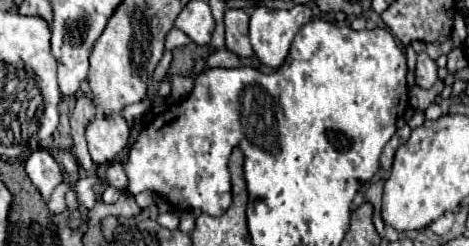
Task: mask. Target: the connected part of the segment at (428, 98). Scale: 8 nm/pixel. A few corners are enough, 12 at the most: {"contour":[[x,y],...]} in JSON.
{"contour":[[438,80],[430,89],[411,86],[409,104],[425,110],[445,87]]}

